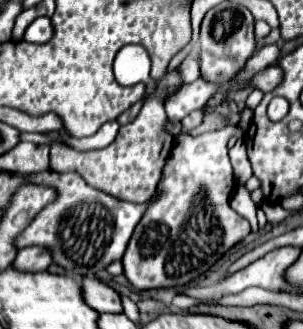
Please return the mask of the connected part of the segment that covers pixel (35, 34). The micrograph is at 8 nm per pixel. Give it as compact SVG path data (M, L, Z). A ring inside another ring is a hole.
M41 16L41 18L35 18L25 34L23 34L23 42L31 42L31 44L47 44L49 40L53 38L53 24L51 24L51 18L49 16Z

